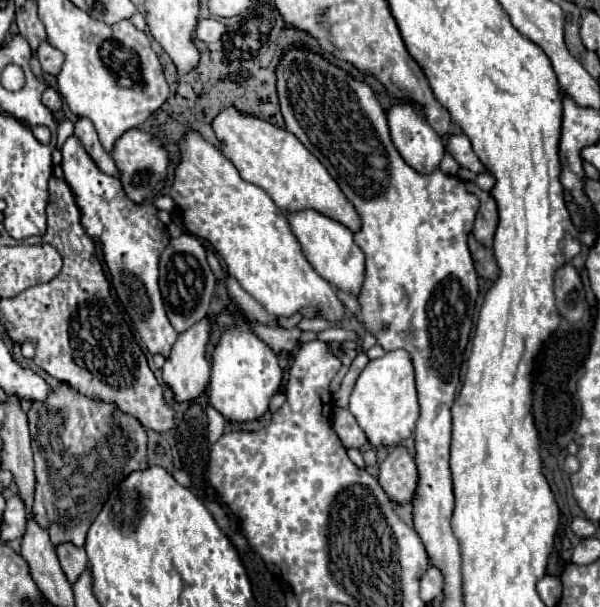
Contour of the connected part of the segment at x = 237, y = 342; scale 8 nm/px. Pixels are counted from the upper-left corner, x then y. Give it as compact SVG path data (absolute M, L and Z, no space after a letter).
M240 320L238 326L232 326L222 334L222 338L220 338L220 342L212 354L212 374L210 374L208 394L210 394L210 404L228 422L252 422L252 420L258 420L260 416L264 416L264 412L270 406L272 396L280 388L280 382L282 382L282 368L278 366L276 354L272 352L272 348L268 348L260 338L256 338L252 334L252 330L248 328L248 324L244 320Z

